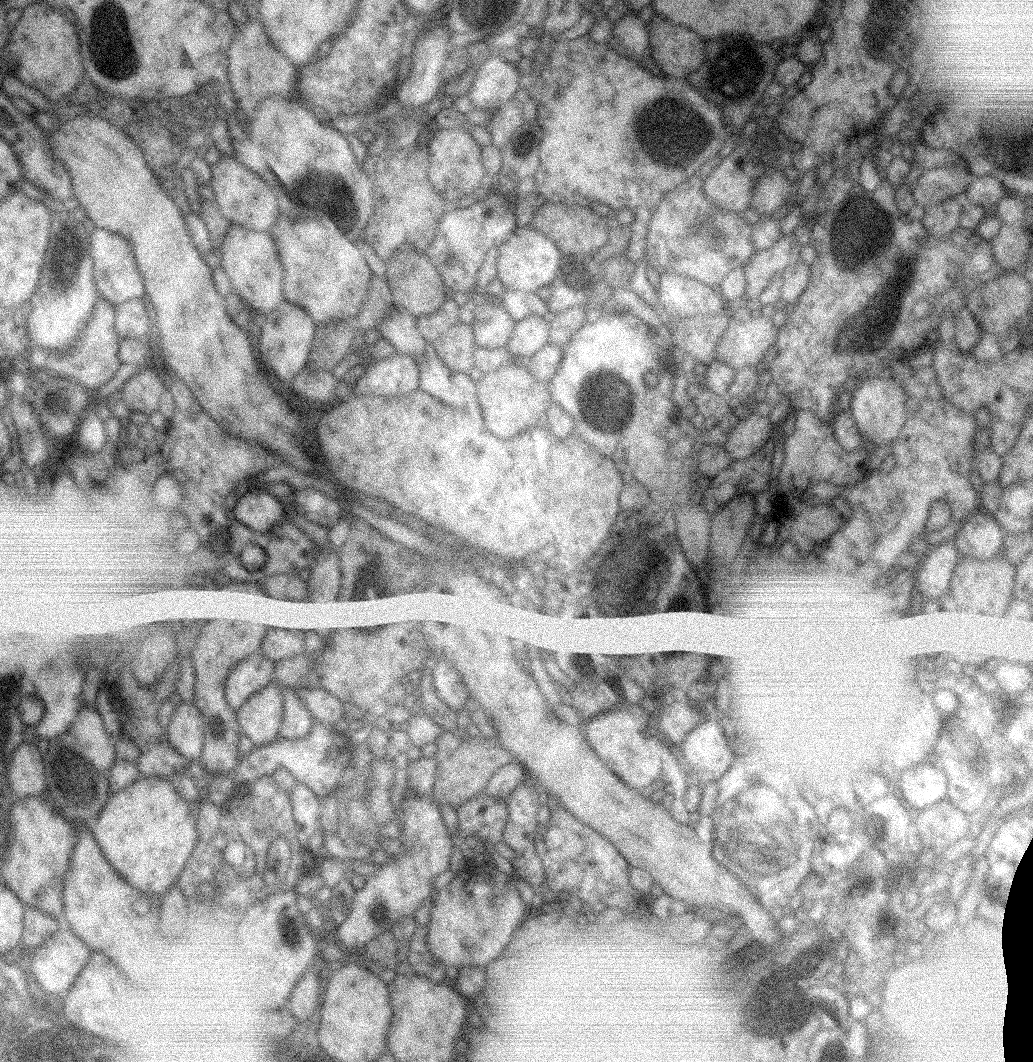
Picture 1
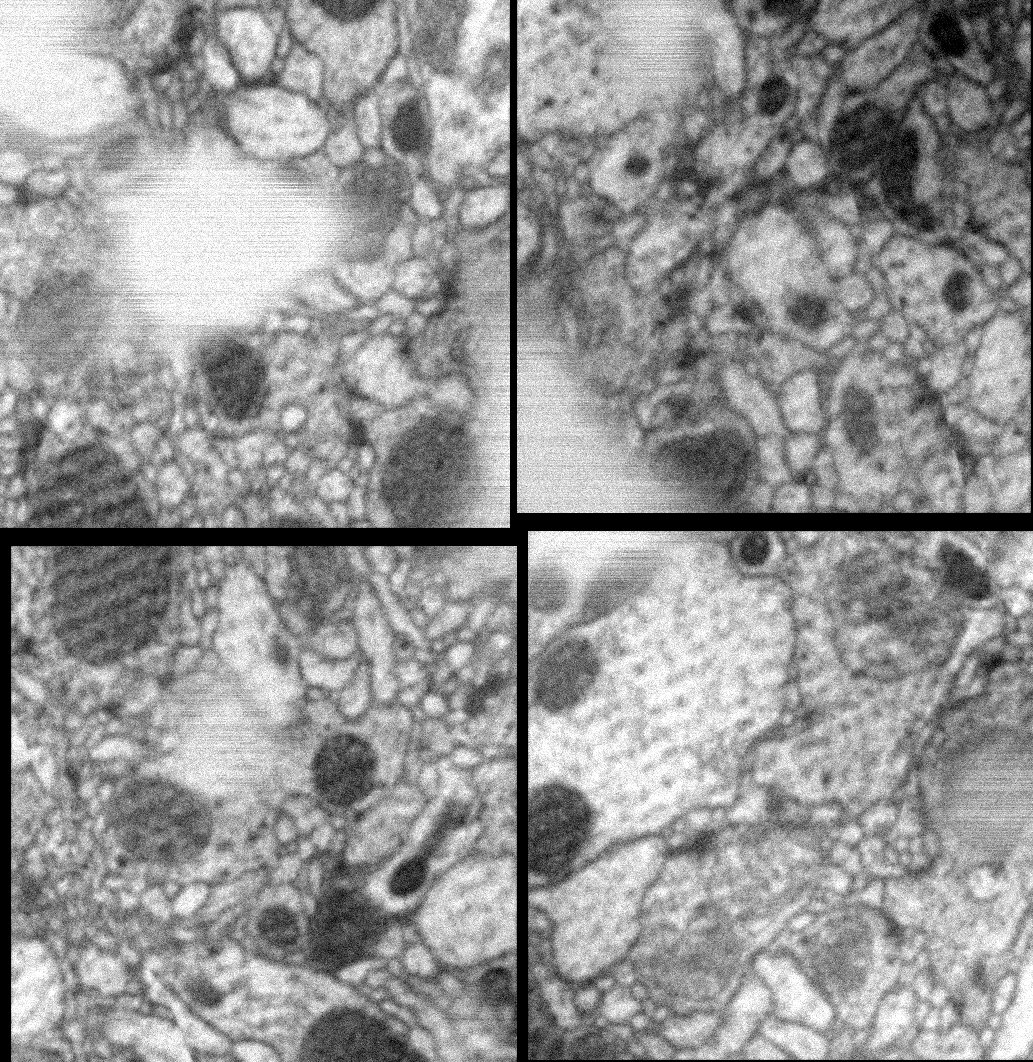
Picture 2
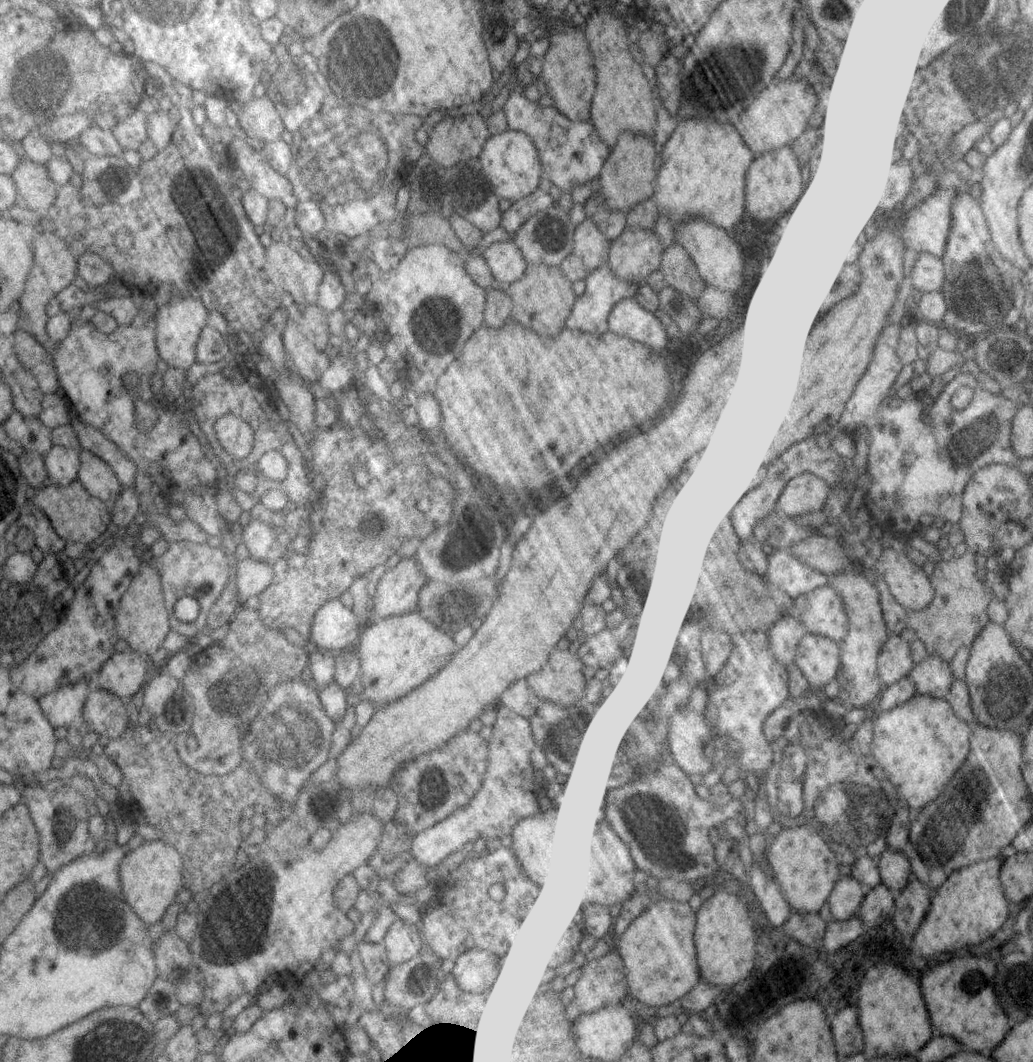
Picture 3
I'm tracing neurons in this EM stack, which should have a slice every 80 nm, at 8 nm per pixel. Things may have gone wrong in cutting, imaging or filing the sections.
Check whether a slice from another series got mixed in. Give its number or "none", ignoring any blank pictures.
2

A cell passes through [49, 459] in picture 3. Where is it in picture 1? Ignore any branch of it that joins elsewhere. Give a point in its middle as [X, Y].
[978, 537]

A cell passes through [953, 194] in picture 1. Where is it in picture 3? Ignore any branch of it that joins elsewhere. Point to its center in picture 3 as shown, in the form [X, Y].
[134, 131]

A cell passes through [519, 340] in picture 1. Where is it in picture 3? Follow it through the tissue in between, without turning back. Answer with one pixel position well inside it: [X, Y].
[506, 263]

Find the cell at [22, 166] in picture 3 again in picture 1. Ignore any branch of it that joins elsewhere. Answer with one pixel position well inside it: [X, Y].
[1009, 247]

